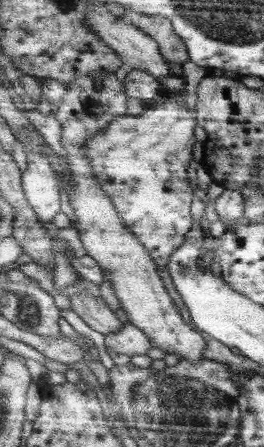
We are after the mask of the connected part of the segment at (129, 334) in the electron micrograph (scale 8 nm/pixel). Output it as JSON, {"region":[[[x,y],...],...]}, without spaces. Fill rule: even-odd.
{"region":[[[125,324],[121,330],[104,336],[105,349],[113,353],[123,353],[127,356],[143,355],[153,348],[151,337],[147,337],[143,330],[131,324]]]}

